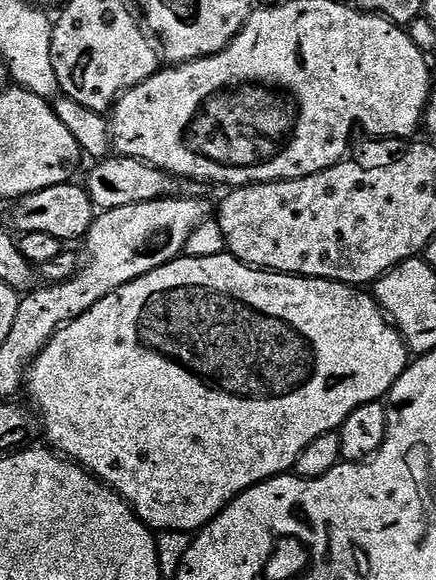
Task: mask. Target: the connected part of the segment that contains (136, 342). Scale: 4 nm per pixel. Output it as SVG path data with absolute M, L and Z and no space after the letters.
M229 252L208 259L183 255L104 295L104 299L84 311L84 315L61 326L39 357L34 358L30 372L26 374L24 393L30 396L29 404L40 418L41 432L43 429L50 440L47 441L49 448L81 465L86 472L117 491L134 509L134 514L151 529L175 529L193 534L220 516L245 489L272 477L289 474L304 447L308 447L312 439L320 439L320 435L337 433L356 407L382 401L411 360L406 340L382 312L381 305L361 288L319 277L295 277L293 273L256 269L237 261Z

